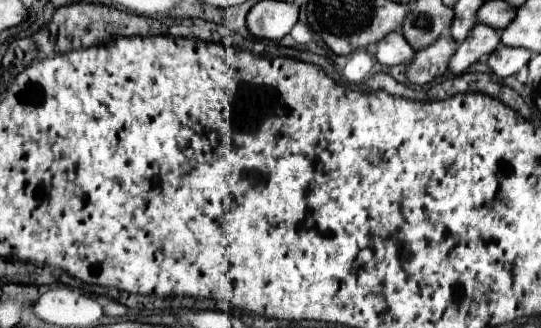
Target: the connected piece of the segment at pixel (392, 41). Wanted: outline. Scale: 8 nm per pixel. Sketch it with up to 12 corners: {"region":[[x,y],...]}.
{"region":[[401,32],[377,44],[375,56],[385,66],[409,64],[415,50]]}

